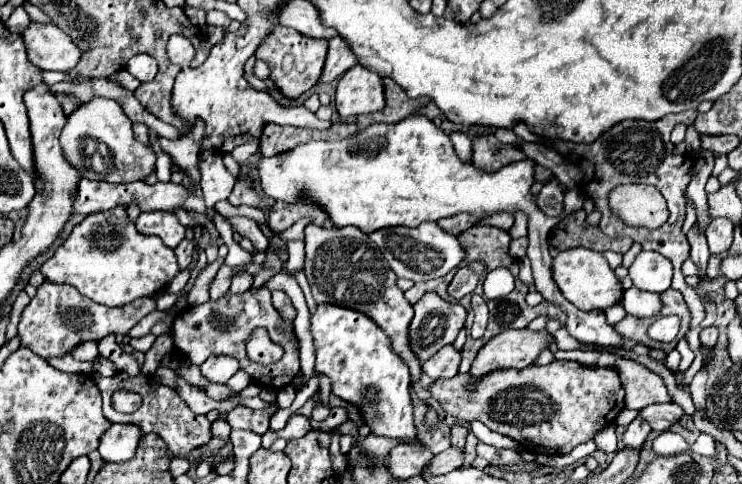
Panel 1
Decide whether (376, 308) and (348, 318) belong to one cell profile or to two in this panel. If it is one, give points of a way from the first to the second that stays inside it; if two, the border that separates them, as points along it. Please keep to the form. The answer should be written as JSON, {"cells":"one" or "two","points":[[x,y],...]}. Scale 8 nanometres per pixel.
{"cells":"two","points":[[318,304],[329,303],[365,313],[378,324],[378,327],[382,328],[384,333],[388,334],[389,340],[392,342],[393,352],[402,357]]}

